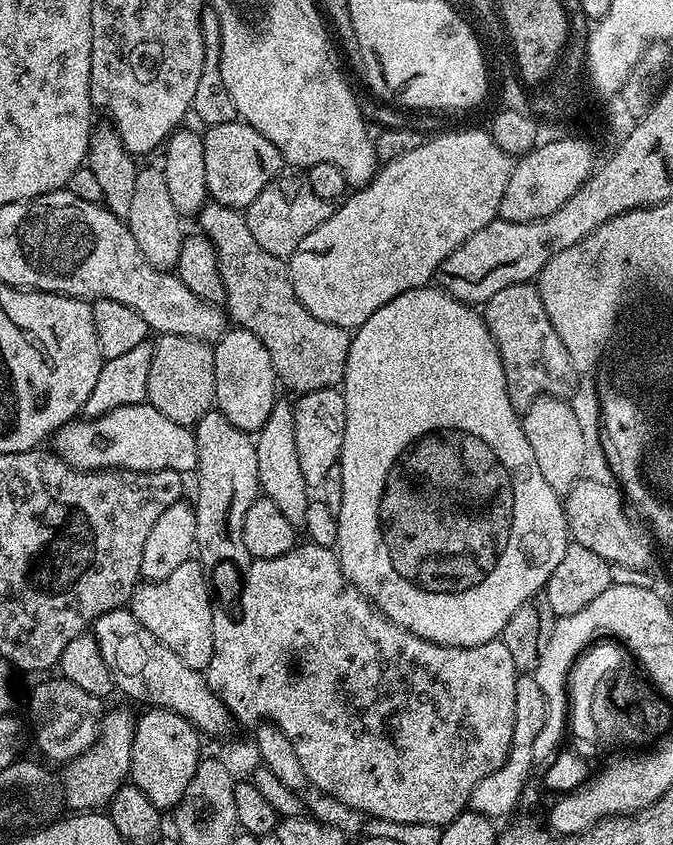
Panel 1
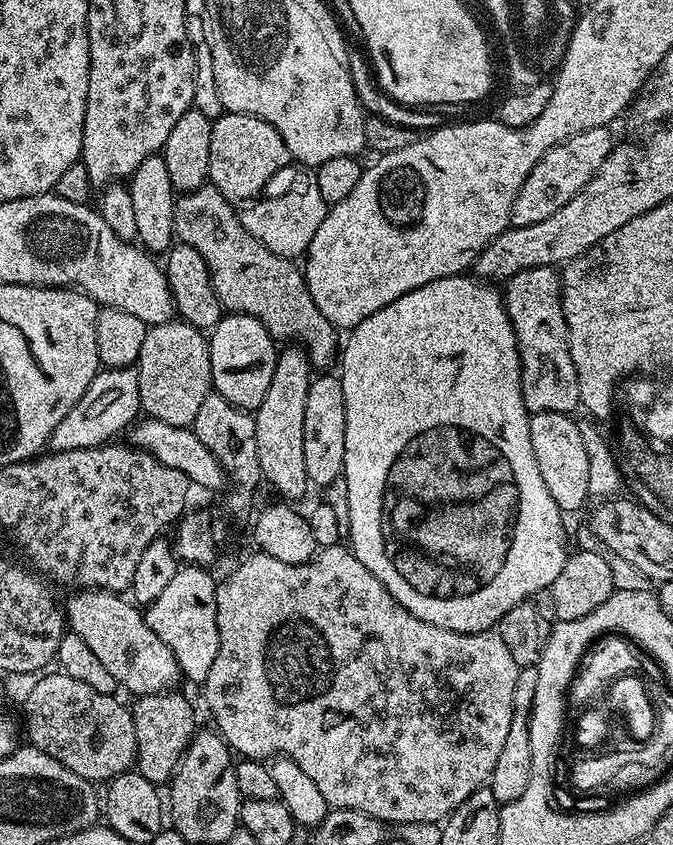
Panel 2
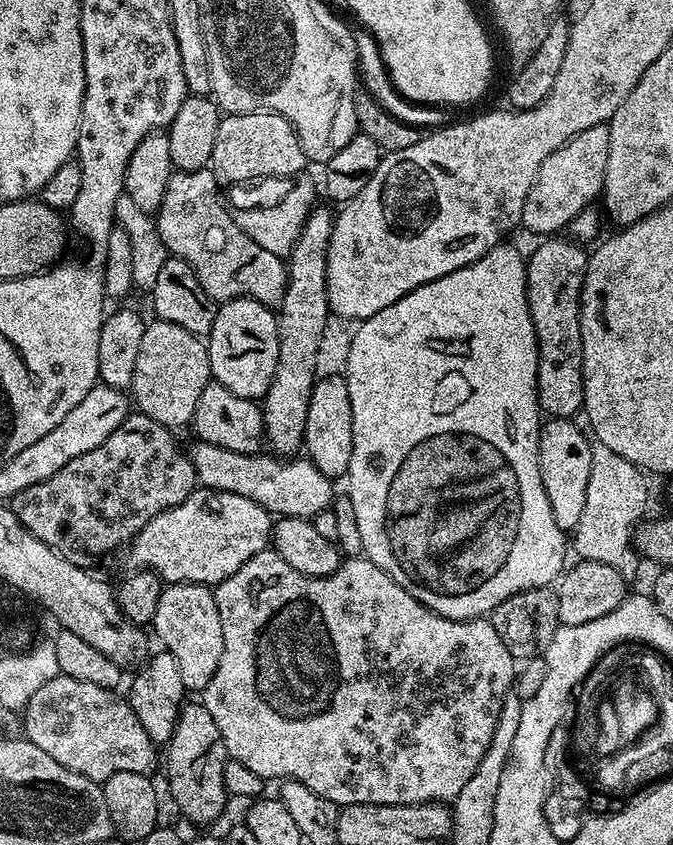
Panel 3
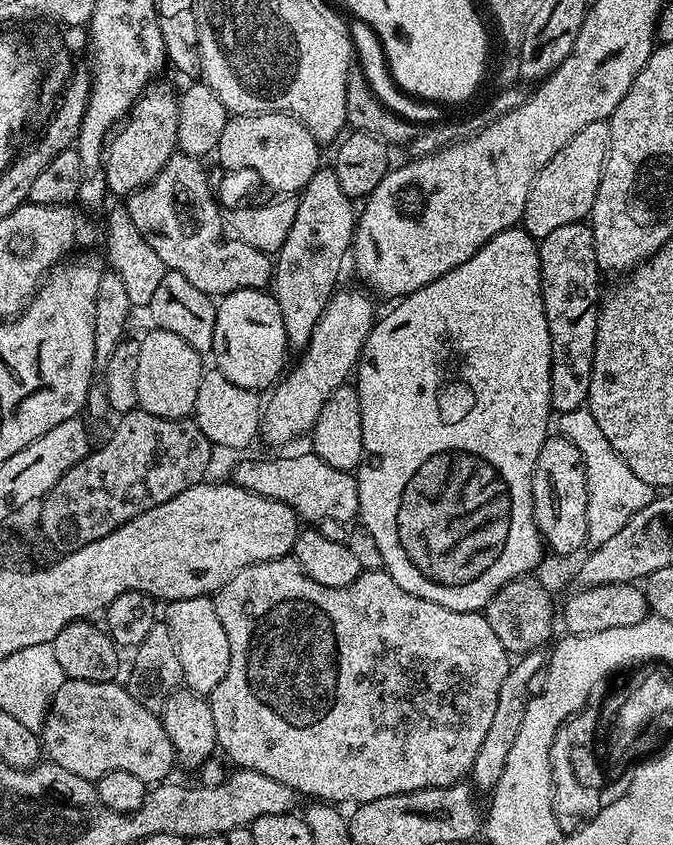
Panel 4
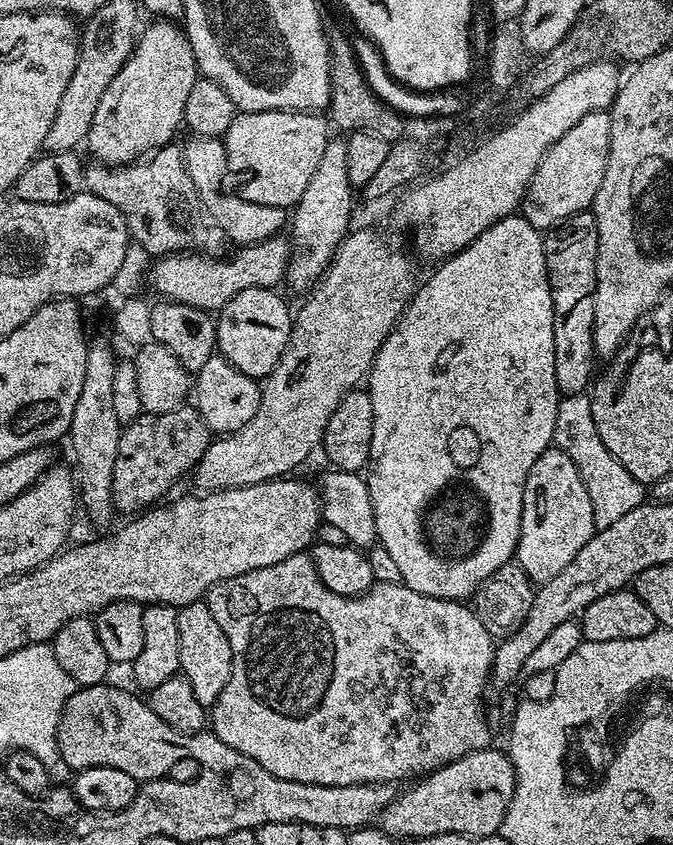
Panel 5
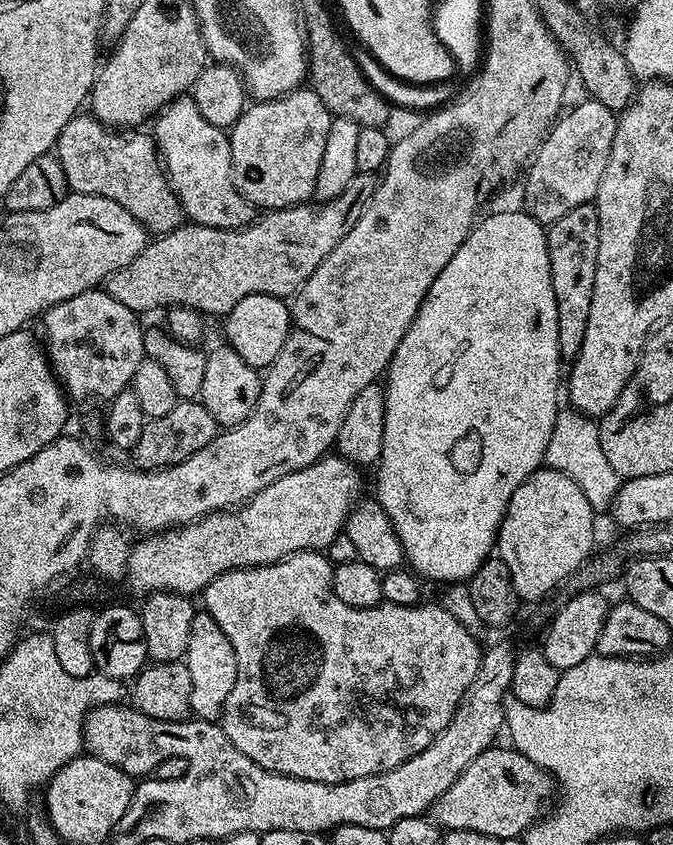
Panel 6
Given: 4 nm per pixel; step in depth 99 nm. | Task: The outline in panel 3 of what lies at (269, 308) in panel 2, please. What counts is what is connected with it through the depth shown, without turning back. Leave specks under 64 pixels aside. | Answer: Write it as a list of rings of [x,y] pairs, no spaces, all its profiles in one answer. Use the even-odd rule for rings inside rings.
[[[211,167],[199,168],[193,172],[173,171],[166,194],[162,198],[162,206],[154,214],[156,230],[162,242],[171,255],[182,258],[192,267],[198,282],[210,294],[210,298],[217,302],[226,300],[240,300],[249,296],[269,306],[278,306],[284,297],[288,285],[288,266],[278,254],[270,254],[250,234],[243,232],[234,222],[230,208],[220,201],[221,185],[216,183],[216,176]]]

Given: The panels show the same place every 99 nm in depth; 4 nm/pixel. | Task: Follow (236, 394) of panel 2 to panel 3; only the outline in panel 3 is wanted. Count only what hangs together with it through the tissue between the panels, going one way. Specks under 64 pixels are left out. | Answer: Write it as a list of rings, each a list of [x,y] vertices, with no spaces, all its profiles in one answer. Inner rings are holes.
[[[244,296],[240,300],[223,301],[216,309],[214,326],[206,337],[212,380],[226,386],[226,390],[230,390],[230,394],[238,394],[238,398],[263,401],[264,395],[270,390],[270,382],[274,382],[274,370],[278,370],[279,337],[278,316],[269,305],[251,300],[249,296]]]

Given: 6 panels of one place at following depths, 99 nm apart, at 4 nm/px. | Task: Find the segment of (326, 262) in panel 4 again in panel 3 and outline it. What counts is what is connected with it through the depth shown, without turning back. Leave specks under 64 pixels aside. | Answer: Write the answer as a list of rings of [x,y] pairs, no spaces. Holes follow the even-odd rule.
[[[313,207],[306,218],[306,226],[302,226],[302,234],[298,234],[298,242],[292,253],[286,257],[288,266],[288,285],[284,291],[282,302],[278,305],[278,370],[274,370],[274,382],[270,382],[270,390],[264,395],[262,411],[264,414],[264,439],[267,447],[281,458],[292,458],[304,447],[304,431],[306,430],[306,410],[310,410],[310,394],[316,385],[316,355],[320,352],[320,343],[324,340],[324,327],[330,321],[328,295],[326,294],[326,258],[330,246],[330,234],[334,219],[333,209]]]

